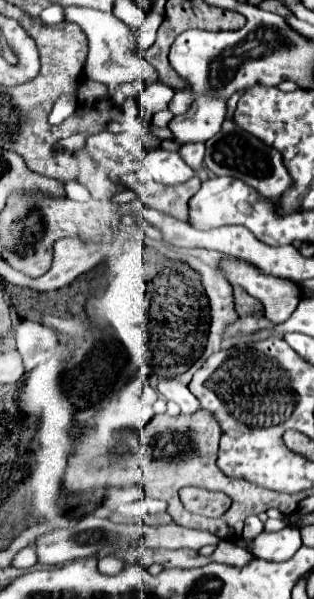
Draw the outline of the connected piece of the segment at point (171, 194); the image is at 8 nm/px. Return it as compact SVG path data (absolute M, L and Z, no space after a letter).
M131 175L131 179L127 179L127 187L131 187L147 207L187 221L187 201L191 195L195 195L195 191L199 191L201 179L193 177L187 183L165 187L157 185L155 181L145 181L137 175Z

